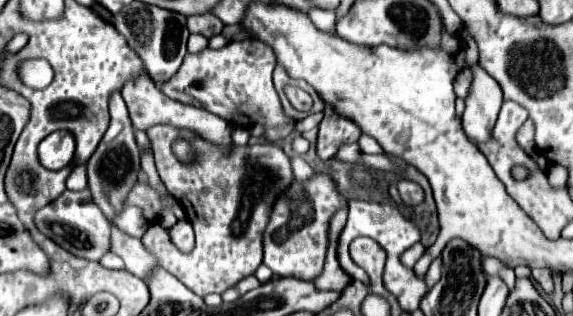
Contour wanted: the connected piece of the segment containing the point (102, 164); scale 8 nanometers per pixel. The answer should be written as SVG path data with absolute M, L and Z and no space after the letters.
M113 91L111 99L109 99L109 113L111 113L111 125L109 125L107 133L103 135L99 147L87 161L87 173L89 173L89 189L93 193L93 201L99 205L99 209L111 221L123 209L123 201L137 181L137 173L141 169L139 167L141 149L135 143L129 111L127 111L127 105L119 91Z

